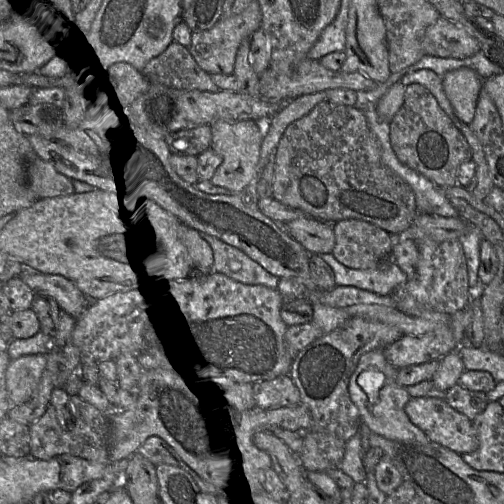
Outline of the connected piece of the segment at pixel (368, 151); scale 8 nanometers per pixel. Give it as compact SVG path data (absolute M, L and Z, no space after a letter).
M328 100L318 103L308 114L292 122L282 134L274 156L272 197L314 219L328 223L360 219L391 235L408 228L417 215L413 190L382 162L380 145L364 114L355 106L338 105Z

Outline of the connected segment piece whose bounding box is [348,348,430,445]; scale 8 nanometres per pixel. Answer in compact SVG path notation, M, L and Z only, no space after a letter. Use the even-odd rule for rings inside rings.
M383 348L369 351L360 358L349 379L349 397L359 409L361 422L365 423L372 433L396 442L427 445L430 440L410 421L405 412L405 405L411 396L405 387L397 383L397 373L398 368L387 361Z

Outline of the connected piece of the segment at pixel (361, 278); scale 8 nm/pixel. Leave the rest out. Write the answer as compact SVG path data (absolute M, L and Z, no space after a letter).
M332 253L319 254L332 268L337 286L351 286L378 295L391 295L408 281L407 275L392 260L384 260L375 268L353 269L340 263Z

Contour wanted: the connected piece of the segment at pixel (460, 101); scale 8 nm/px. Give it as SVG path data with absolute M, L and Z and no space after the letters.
M459 68L442 76L444 93L457 118L470 125L475 115L476 103L483 80L470 68Z

